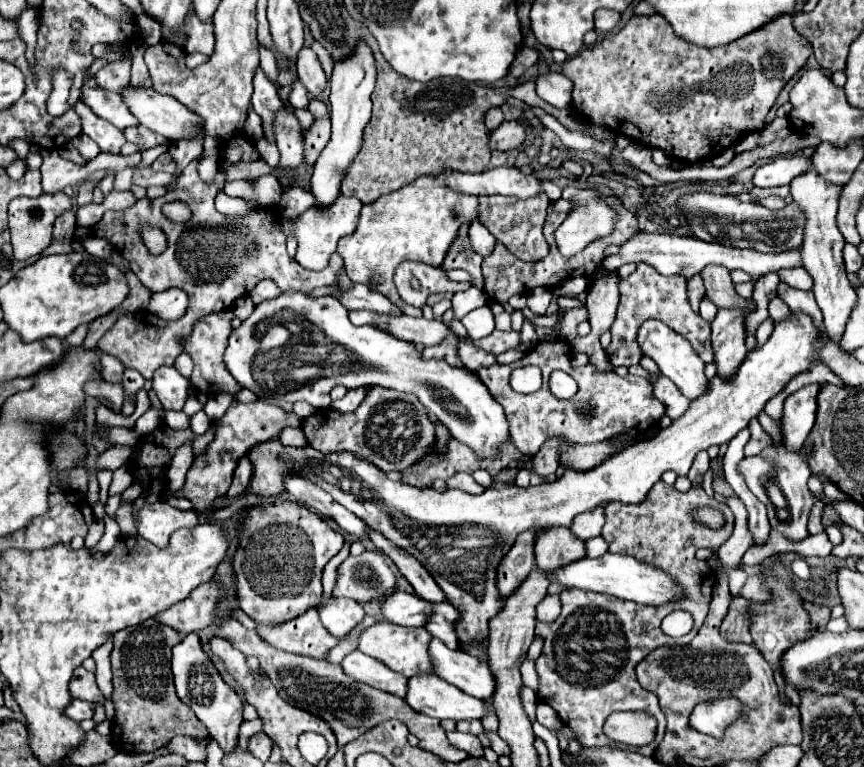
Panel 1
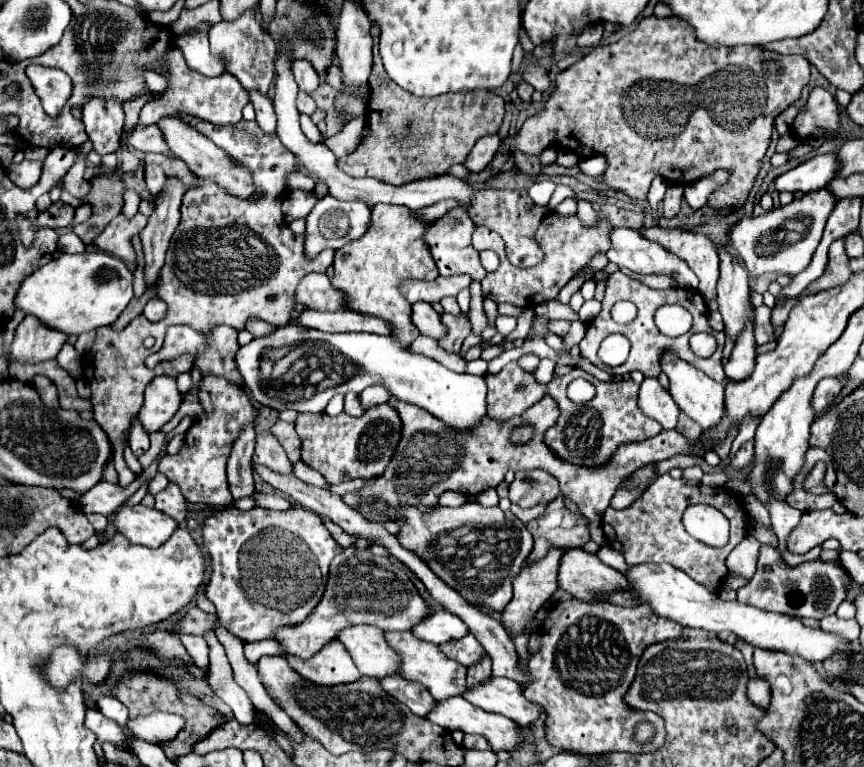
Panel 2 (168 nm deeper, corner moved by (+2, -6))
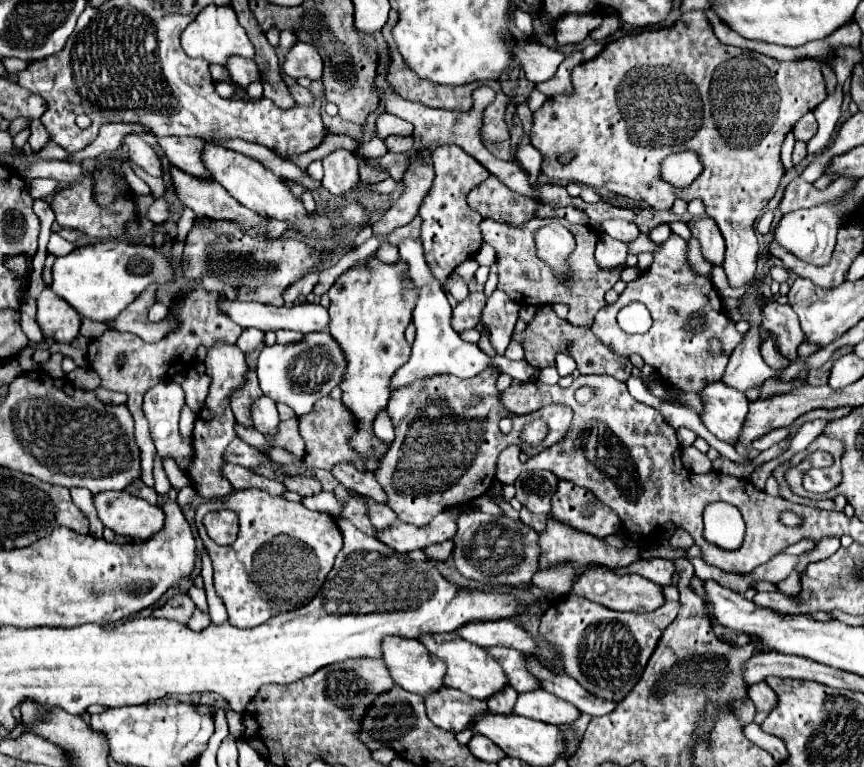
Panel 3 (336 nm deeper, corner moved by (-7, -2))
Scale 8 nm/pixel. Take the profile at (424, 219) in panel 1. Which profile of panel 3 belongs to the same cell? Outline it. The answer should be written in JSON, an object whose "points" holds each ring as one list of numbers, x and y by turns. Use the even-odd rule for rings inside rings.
{"points":[[376,256,366,260,366,268,350,268,330,288,330,336,342,348,346,358,346,372,342,376,342,402,356,418,356,432,348,438,354,452,364,458,364,470,376,472,380,460,388,452,388,444,374,436,372,424,376,416,386,410,390,400,390,380,394,372,410,358,410,344,404,338,404,328,412,320,412,310,418,300,414,282,404,288,402,272,408,272,406,262,384,264]]}

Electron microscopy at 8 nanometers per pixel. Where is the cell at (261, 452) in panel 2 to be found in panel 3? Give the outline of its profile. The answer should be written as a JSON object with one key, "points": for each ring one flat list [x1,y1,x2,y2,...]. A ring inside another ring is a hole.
{"points":[[260,396,258,400,254,400,252,422,254,422,254,428,260,430,262,434,274,434,276,432,276,426,280,424,278,410,276,410,276,404,268,396]]}

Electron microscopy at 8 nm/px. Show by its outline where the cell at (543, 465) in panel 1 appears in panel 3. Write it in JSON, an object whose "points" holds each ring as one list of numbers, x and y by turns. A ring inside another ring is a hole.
{"points":[[526,470,516,482,516,498,534,514,550,514,550,500,556,492,558,478,548,470]]}

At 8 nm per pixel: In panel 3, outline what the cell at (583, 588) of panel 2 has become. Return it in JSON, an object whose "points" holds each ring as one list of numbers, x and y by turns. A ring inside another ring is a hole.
{"points":[[592,566,580,574,580,578,574,582,572,590,578,596,584,596,592,602,598,602,610,610,620,610,620,612,652,612,654,608,660,608,664,604,664,594,662,586,638,576,638,574,624,574,618,576,608,568,598,568]]}

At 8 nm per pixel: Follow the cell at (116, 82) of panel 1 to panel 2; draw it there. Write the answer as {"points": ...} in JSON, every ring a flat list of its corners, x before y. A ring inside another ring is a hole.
{"points":[[91,96,83,106,83,124,97,154,115,152,123,128,121,100,99,100,99,96]]}

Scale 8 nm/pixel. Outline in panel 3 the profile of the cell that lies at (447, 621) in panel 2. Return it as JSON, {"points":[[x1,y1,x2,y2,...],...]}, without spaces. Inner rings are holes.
{"points":[[498,620,498,622,476,622,466,624,464,628,456,630,462,638,486,648,486,646,506,646,520,650,524,654,536,654,538,646,534,638,518,624,510,620]]}

